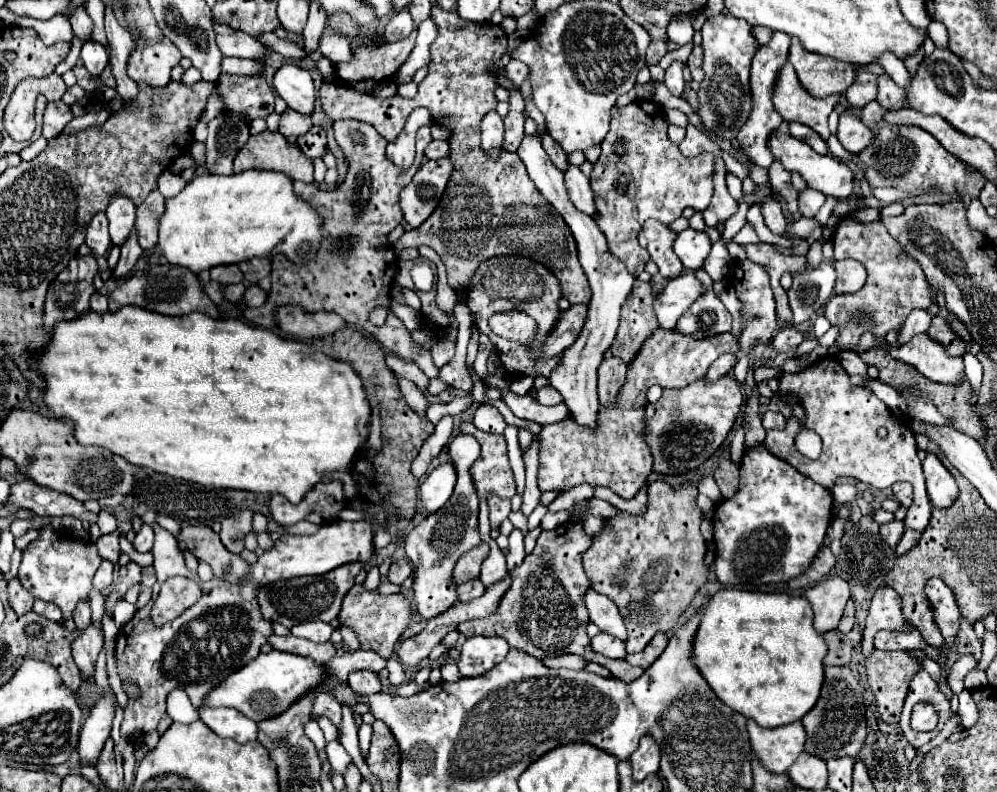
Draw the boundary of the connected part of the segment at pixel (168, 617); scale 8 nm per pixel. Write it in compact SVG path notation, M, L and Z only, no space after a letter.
M186 577L168 579L162 585L160 595L152 605L150 619L154 621L154 625L170 623L178 615L182 615L188 607L192 607L200 599L200 595L202 595L202 591L194 581L190 581Z

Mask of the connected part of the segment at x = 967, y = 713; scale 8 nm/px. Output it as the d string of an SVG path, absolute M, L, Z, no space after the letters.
M964 689L964 691L960 693L960 709L958 709L958 715L960 715L960 719L962 719L964 729L974 727L976 721L978 721L976 703L974 703L974 699L972 699L972 695L970 695L968 689Z

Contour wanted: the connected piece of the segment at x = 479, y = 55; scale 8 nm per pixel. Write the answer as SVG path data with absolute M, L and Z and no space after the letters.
M432 5L430 19L436 23L440 33L430 47L432 59L427 65L426 79L418 85L418 93L413 99L402 99L399 95L384 99L358 95L348 91L348 87L326 79L320 87L322 109L332 121L358 119L370 123L387 141L394 140L402 131L410 111L418 107L429 108L434 123L452 131L450 161L454 173L434 213L420 227L406 231L394 243L396 255L406 247L432 247L446 265L448 285L460 295L468 293L470 277L478 263L494 255L526 255L534 261L546 263L546 267L558 275L562 293L572 305L588 303L590 285L578 263L576 243L564 219L554 207L550 207L550 203L546 203L546 199L542 199L516 153L502 153L492 159L482 151L480 121L498 105L498 99L494 97L498 83L486 69L498 63L506 53L506 33L500 25L466 21L458 13L442 11L438 5Z

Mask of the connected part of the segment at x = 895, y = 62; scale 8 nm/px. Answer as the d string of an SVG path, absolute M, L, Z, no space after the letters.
M884 55L884 57L878 61L878 65L882 65L882 67L886 69L886 73L888 73L902 89L906 89L906 87L910 85L910 75L908 75L904 63L902 63L900 59L894 59L894 55Z

